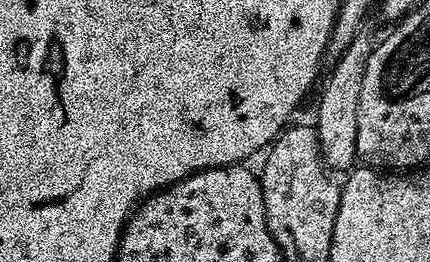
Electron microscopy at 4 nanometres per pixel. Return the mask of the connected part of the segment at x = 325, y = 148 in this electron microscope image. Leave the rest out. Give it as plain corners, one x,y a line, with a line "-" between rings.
362,28
350,40
346,52
335,59
328,79
319,87
320,103
316,106
316,122
314,129
318,136
320,154
324,157
324,165
329,171
353,169
357,161
356,145
358,144
358,96
362,96
362,76
366,76
368,57
372,55
374,37
368,28

